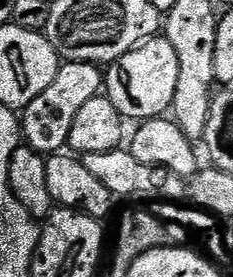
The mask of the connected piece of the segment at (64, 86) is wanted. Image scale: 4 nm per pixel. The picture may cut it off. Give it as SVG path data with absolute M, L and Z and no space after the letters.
M62 61L55 80L51 80L51 84L47 84L47 88L43 88L43 92L39 92L39 96L35 96L35 100L31 100L20 115L24 145L46 156L64 151L68 147L71 124L79 108L83 108L87 100L98 97L102 90L103 70L98 63Z

